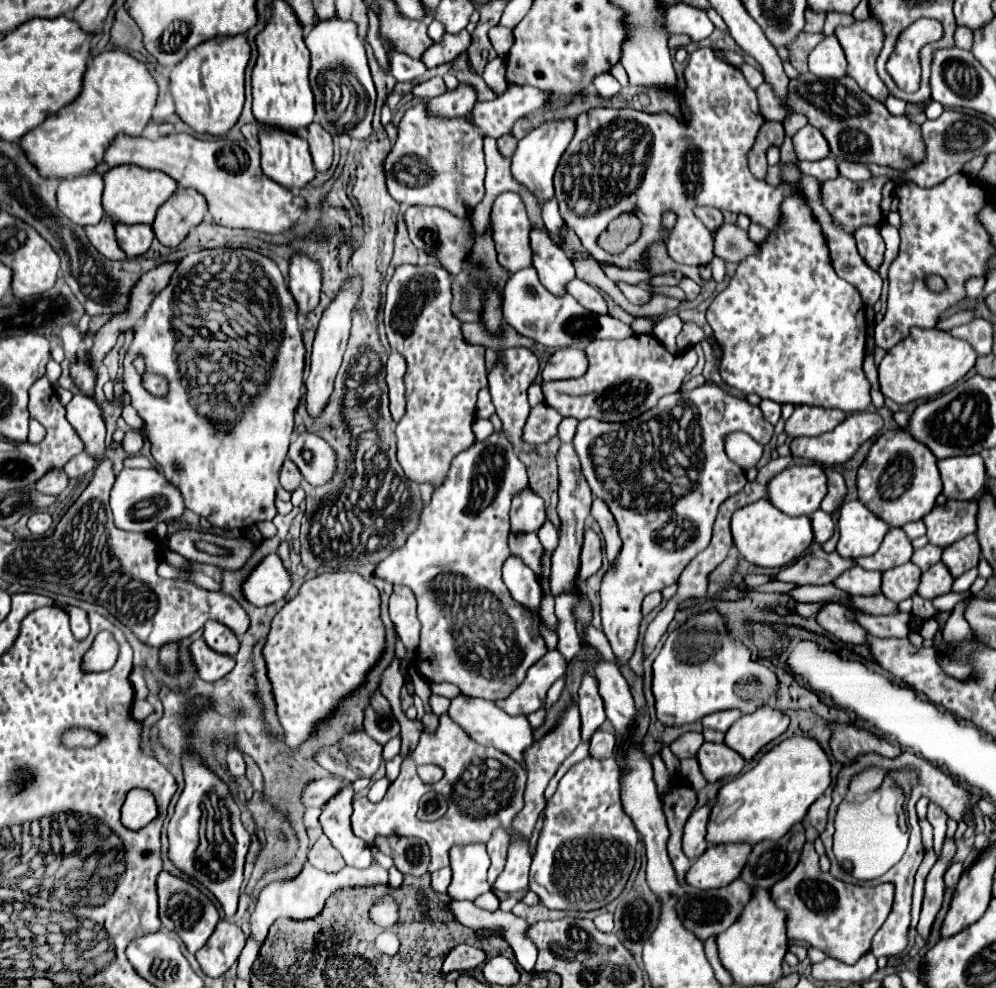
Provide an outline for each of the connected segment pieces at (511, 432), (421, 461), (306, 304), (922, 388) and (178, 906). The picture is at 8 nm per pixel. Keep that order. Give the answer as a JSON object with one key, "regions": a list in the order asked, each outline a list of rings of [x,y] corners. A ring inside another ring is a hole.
{"regions":[[[[506,348],[500,358],[502,358],[502,362],[496,360],[494,370],[488,374],[492,404],[496,406],[496,414],[500,416],[500,420],[504,424],[502,432],[508,436],[508,440],[514,444],[514,448],[528,450],[530,444],[522,442],[522,428],[524,428],[531,410],[526,390],[534,382],[540,364],[538,364],[538,358],[534,356],[534,352],[530,352],[528,348]]],[[[404,264],[396,268],[392,280],[388,282],[384,324],[392,350],[400,352],[408,364],[404,384],[406,384],[406,414],[396,426],[398,450],[396,458],[408,480],[418,484],[432,484],[434,490],[444,482],[450,470],[450,462],[456,454],[468,450],[474,444],[472,422],[476,418],[476,394],[486,388],[486,366],[484,348],[466,344],[460,334],[460,322],[450,312],[452,292],[450,274],[442,266],[410,266]]],[[[294,256],[290,262],[290,292],[302,316],[320,302],[320,266],[308,256]]],[[[912,328],[910,336],[892,346],[878,364],[880,392],[896,404],[908,404],[920,398],[932,398],[966,376],[976,362],[976,352],[968,342],[954,338],[948,332],[936,328],[920,330]]],[[[166,870],[158,876],[158,898],[160,898],[162,926],[170,932],[176,932],[182,938],[182,942],[186,944],[188,952],[196,954],[208,942],[208,938],[212,936],[212,932],[220,920],[218,908],[192,882],[186,882]]]]}

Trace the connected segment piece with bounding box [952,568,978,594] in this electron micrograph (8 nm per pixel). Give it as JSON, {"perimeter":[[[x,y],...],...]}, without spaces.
{"perimeter":[[[972,568],[972,570],[964,572],[962,576],[958,576],[958,578],[954,580],[954,584],[952,584],[952,592],[960,592],[960,594],[964,594],[964,592],[972,586],[972,582],[976,580],[976,576],[978,576],[978,568]]]}

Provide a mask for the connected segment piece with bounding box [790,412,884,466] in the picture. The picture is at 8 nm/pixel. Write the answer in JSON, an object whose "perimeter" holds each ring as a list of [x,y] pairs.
{"perimeter":[[[856,412],[856,414],[848,414],[846,420],[836,426],[832,432],[826,432],[822,436],[816,438],[794,438],[790,448],[792,448],[792,456],[794,458],[806,458],[806,460],[816,460],[824,466],[836,466],[836,464],[844,464],[848,462],[856,450],[870,440],[872,436],[876,436],[884,426],[884,420],[880,418],[880,414],[876,412]]]}

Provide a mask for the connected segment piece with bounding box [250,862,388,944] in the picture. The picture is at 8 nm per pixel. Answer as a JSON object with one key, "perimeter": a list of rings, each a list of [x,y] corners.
{"perimeter":[[[308,862],[302,866],[300,874],[294,876],[292,880],[276,880],[270,882],[258,896],[256,902],[256,910],[250,916],[250,930],[252,936],[258,940],[258,944],[264,942],[268,928],[274,924],[276,918],[280,916],[288,916],[294,920],[306,920],[312,918],[316,914],[322,912],[326,898],[338,890],[338,888],[354,888],[354,886],[374,886],[374,884],[388,884],[388,872],[384,868],[380,868],[378,864],[372,864],[368,870],[354,870],[354,868],[344,867],[340,872],[324,872],[318,870],[314,866],[310,866]]]}

